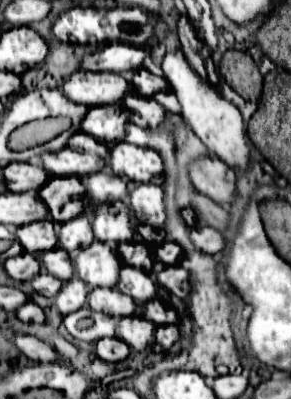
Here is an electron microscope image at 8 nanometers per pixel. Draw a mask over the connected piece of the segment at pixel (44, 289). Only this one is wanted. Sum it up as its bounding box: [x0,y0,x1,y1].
[32,271,62,297]

